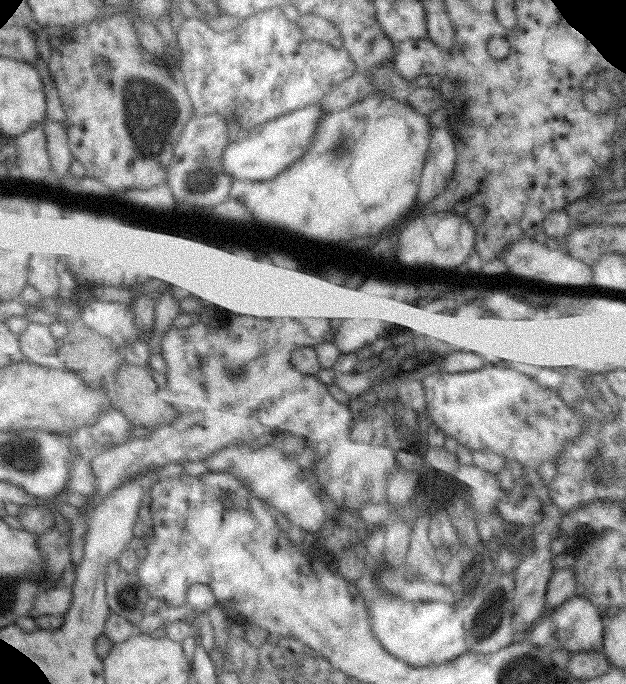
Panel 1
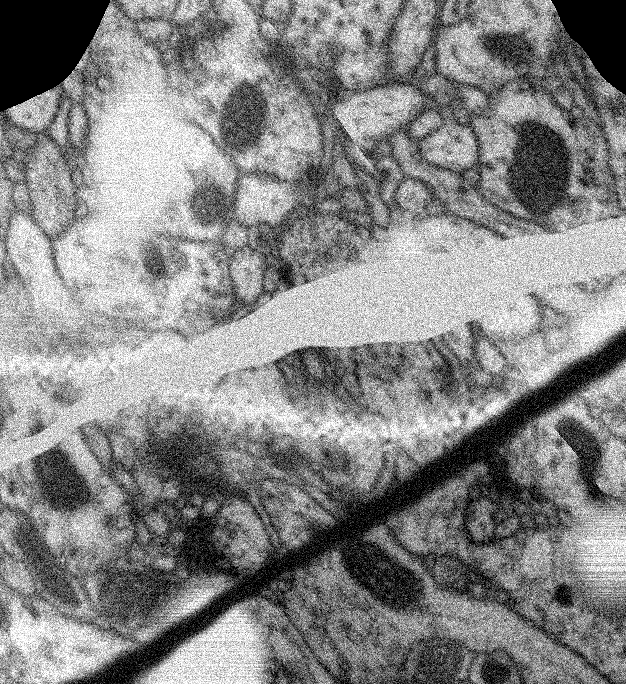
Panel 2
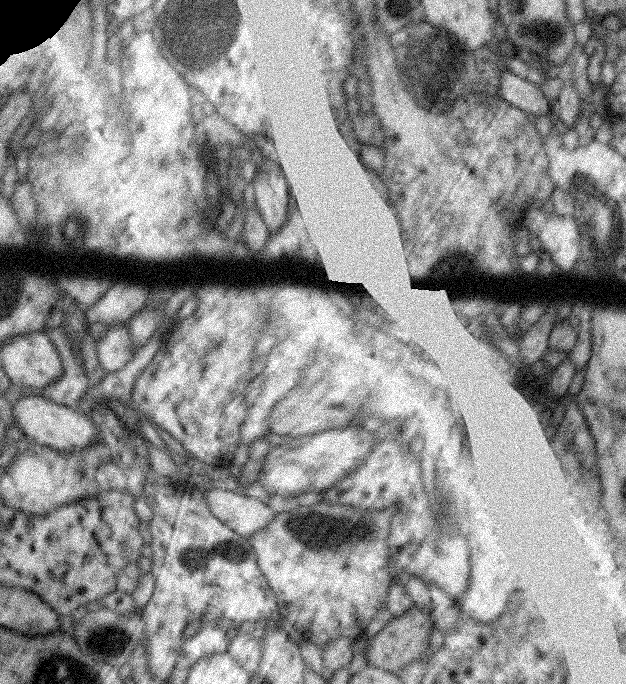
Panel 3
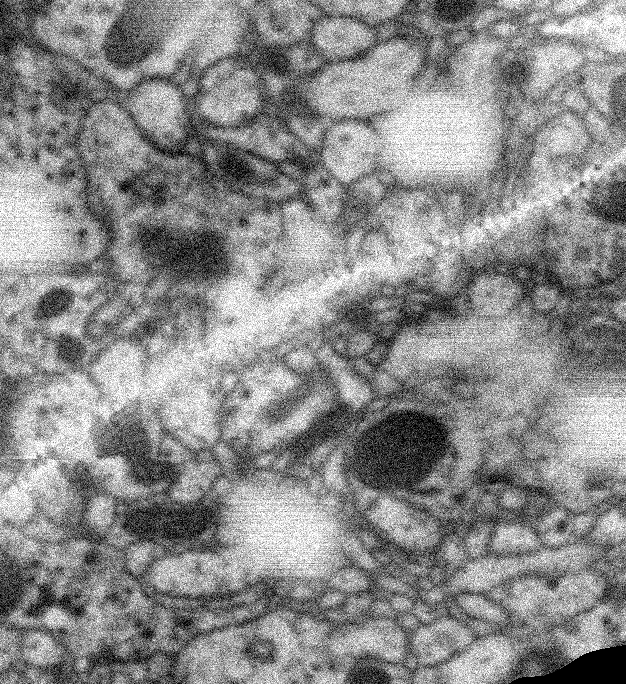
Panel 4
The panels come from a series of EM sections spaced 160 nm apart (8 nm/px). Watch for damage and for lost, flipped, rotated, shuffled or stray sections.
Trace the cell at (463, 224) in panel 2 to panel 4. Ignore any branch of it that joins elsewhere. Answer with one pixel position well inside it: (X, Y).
(352, 151)

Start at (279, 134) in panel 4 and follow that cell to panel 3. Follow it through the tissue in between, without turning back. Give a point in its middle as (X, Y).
(76, 383)

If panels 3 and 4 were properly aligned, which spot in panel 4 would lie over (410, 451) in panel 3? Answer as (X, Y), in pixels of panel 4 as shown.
(224, 474)

